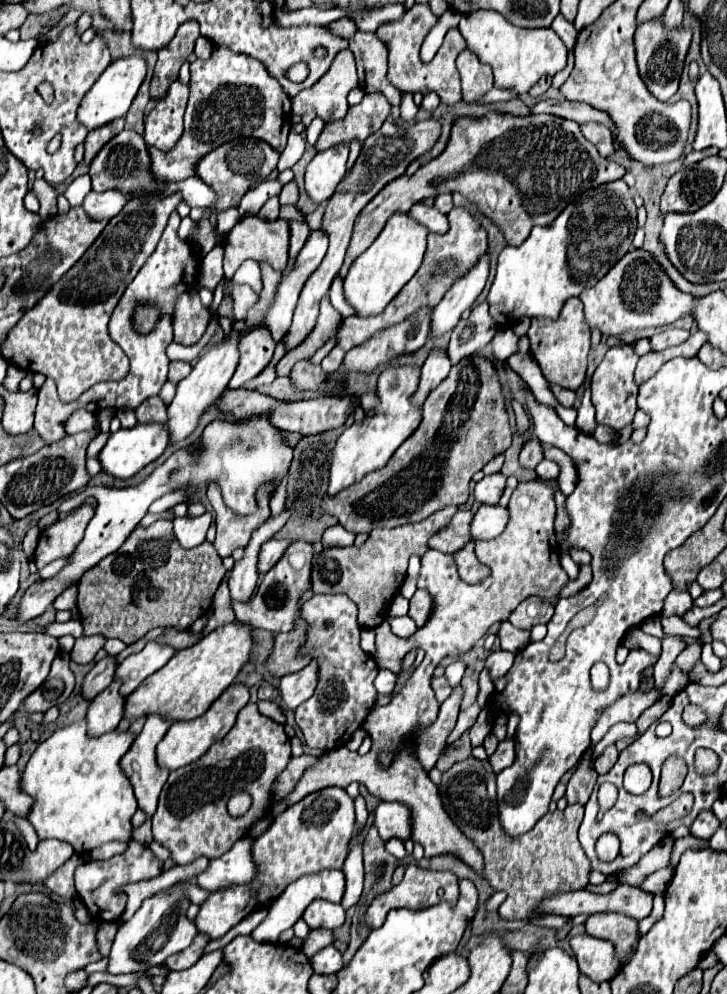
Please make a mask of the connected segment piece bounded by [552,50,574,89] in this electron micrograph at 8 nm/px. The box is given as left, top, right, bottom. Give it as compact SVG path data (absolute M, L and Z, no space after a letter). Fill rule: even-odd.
M572 50L568 51L567 66L552 77L552 87L559 89L569 77L574 67L574 54Z

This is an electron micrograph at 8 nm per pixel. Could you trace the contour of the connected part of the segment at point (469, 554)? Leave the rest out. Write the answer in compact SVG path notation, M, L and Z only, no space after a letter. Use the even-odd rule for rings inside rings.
M468 543L460 553L454 553L456 557L456 565L458 565L458 573L466 583L476 583L482 581L488 575L488 569L484 569L484 565L480 565L480 561L476 561L474 555L474 543Z

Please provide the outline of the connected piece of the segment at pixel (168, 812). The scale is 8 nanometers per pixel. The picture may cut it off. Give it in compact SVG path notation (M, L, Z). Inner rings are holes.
M248 703L238 713L236 725L230 729L230 733L222 741L216 741L198 761L170 773L160 793L158 811L152 817L154 841L168 847L172 853L172 861L178 865L188 865L196 861L198 857L216 859L224 855L238 839L242 839L248 833L252 823L256 823L268 811L270 801L272 801L270 797L272 783L286 769L288 761L290 761L290 739L284 733L284 725L274 723L272 719L260 715L256 703ZM238 791L246 791L252 795L252 807L242 817L232 817L226 809L226 801Z

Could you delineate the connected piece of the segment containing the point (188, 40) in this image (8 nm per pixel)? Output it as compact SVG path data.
M186 21L176 31L174 39L158 51L158 63L154 67L154 75L150 81L150 97L152 99L160 101L166 95L170 83L178 77L182 61L192 55L194 41L198 35L200 35L198 23Z

